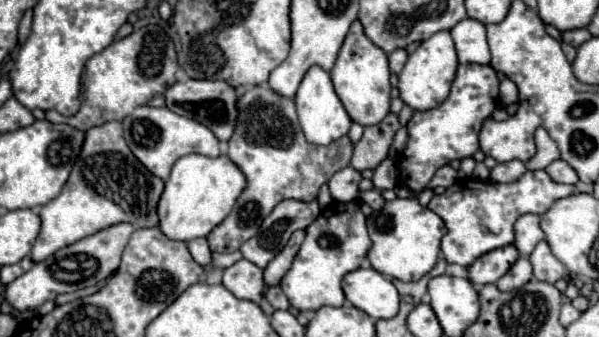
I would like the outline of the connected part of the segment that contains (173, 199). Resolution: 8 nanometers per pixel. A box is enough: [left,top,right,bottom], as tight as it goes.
[158,153,246,241]

